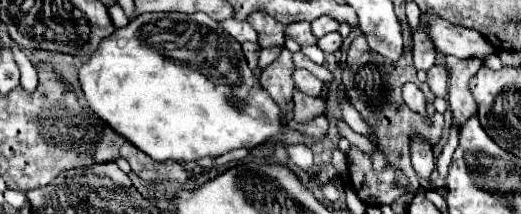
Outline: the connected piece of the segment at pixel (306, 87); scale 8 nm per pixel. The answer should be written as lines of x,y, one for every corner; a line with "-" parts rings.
294,70
292,80
294,80
294,86
296,86
302,94
320,96
320,92
322,92
322,82
320,82
314,74
310,74
308,70

